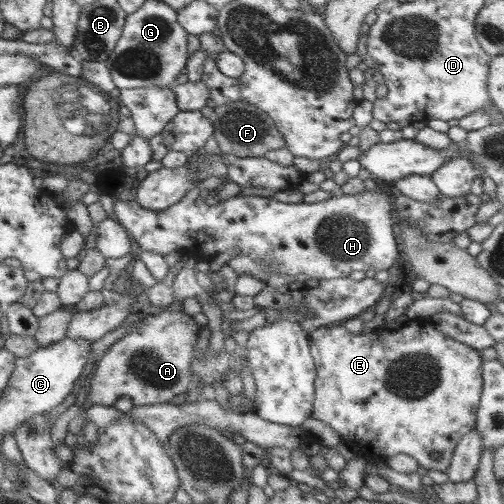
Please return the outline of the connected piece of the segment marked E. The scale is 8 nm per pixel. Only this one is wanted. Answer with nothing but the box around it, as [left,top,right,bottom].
[308,322,483,473]

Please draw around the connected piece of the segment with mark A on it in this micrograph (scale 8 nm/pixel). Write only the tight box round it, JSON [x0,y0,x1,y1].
[88,310,202,407]

